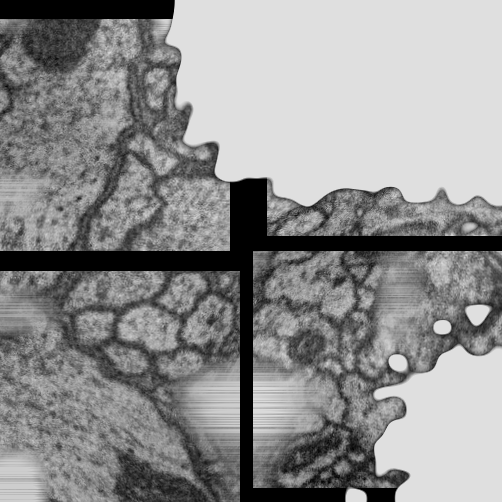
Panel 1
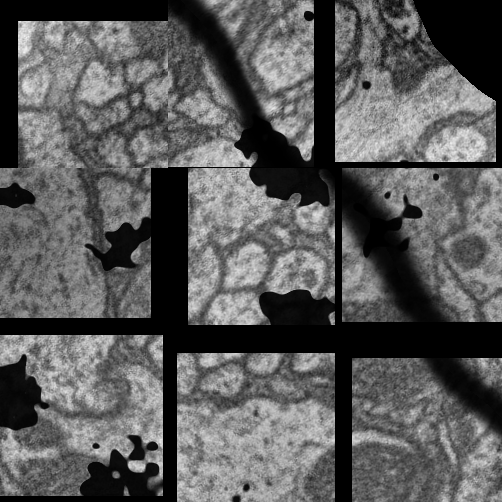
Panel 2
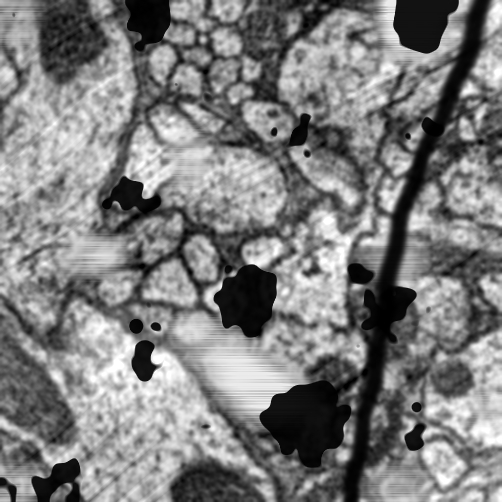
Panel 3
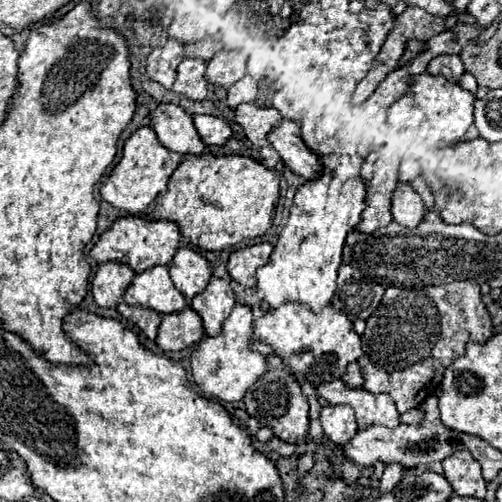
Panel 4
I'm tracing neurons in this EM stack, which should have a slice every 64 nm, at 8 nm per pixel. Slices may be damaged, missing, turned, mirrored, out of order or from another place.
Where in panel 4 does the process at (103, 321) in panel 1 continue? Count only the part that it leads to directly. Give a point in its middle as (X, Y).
(113, 278)

